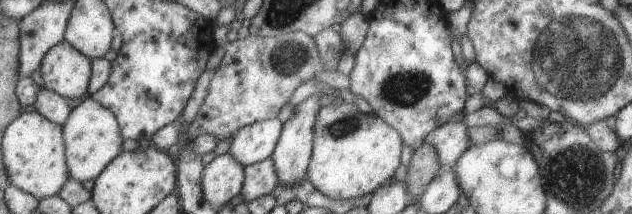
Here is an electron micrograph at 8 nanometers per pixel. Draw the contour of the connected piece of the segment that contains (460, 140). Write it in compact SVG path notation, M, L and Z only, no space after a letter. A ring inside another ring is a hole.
M461 120L458 123L444 123L438 129L434 129L430 136L426 135L424 143L433 144L434 149L436 149L438 163L450 165L452 169L456 159L462 155L462 151L465 151L468 143L470 143L468 139L466 125Z

